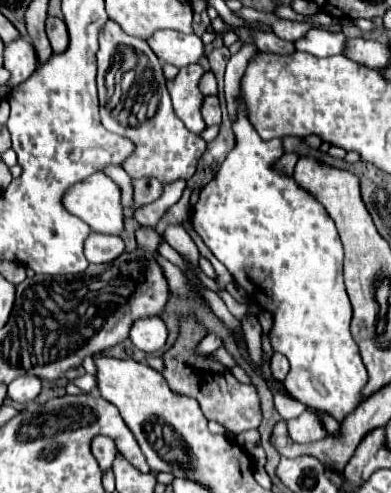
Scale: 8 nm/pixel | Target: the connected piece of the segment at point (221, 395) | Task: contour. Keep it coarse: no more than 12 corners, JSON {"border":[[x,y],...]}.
{"border":[[193,318],[163,354],[171,390],[233,434],[261,424],[255,386],[193,354]]}

